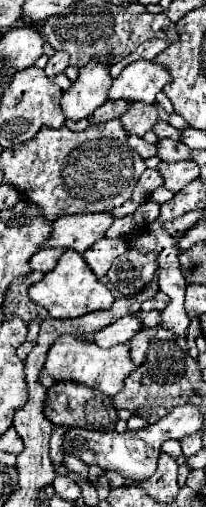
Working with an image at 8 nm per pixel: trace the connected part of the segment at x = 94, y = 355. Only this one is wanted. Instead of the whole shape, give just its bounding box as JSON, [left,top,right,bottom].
[44,336,134,396]

